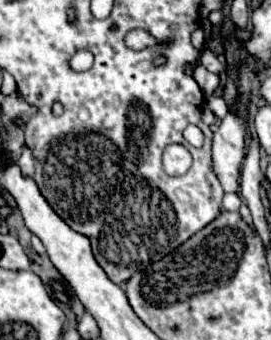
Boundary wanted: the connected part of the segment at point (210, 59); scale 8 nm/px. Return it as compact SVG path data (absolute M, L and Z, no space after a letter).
M205 49L205 51L201 53L201 59L199 59L199 61L201 61L203 67L209 69L211 73L221 73L221 71L223 71L223 65L219 63L217 55L215 55L213 51L209 51L209 49Z

